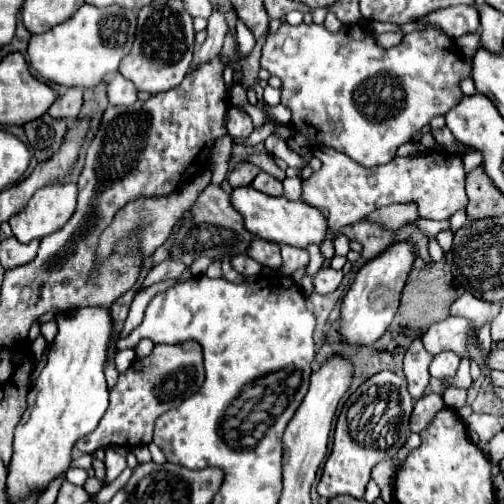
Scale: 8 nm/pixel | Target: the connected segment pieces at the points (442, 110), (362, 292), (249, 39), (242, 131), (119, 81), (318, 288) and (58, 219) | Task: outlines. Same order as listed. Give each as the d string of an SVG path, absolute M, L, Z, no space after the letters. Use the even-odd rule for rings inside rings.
M285 22L277 30L277 34L267 36L261 54L261 66L271 76L277 76L283 82L281 102L291 110L291 126L295 132L299 132L299 126L305 124L305 134L311 146L335 148L367 168L387 164L395 156L395 150L401 144L411 142L415 132L427 126L431 118L445 116L453 106L457 106L463 98L461 80L471 74L471 62L459 54L453 38L449 38L441 30L415 30L411 34L405 34L401 44L385 50L375 46L373 36L369 32L361 32L359 24L343 26L337 34L329 34L325 26L289 26ZM385 74L389 74L393 80L397 80L397 84L403 86L405 106L399 110L381 104L375 96L365 96L365 80Z
M393 244L387 252L383 252L381 256L377 256L375 260L371 260L357 272L355 282L351 284L349 292L345 294L345 298L341 302L339 336L341 336L343 344L369 346L387 332L387 328L399 308L401 290L405 286L413 260L415 260L415 254L409 244Z
M237 19L236 24L236 40L238 43L239 51L242 55L247 56L252 51L256 41L251 31Z
M239 110L229 112L229 122L227 122L227 132L231 138L249 138L253 132L253 122L251 116Z
M121 74L113 76L107 94L109 94L109 102L115 106L131 106L137 102L135 86L129 80L125 80Z
M325 268L319 270L313 284L315 284L315 292L317 294L329 294L333 290L337 290L337 286L343 280L343 272L341 270L333 270L333 268Z
M59 182L35 192L29 204L11 216L9 224L19 242L45 238L63 228L77 208L77 184Z

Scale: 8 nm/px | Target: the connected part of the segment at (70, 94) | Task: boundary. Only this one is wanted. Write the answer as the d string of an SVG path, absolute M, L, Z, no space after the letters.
M67 88L53 104L51 104L51 116L63 116L63 118L75 118L81 112L83 104L83 90L81 88Z

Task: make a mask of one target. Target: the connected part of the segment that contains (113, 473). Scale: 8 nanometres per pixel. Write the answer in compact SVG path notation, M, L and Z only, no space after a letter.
M107 450L105 452L105 466L107 466L107 474L103 478L103 484L111 484L121 474L121 470L127 466L127 462L125 462L125 456L119 456L113 450Z

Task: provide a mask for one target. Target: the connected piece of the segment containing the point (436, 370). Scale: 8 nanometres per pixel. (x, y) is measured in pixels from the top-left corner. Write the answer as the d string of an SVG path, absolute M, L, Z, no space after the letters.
M441 352L433 358L429 372L435 378L445 378L445 376L453 376L457 372L459 366L459 356L455 352Z

